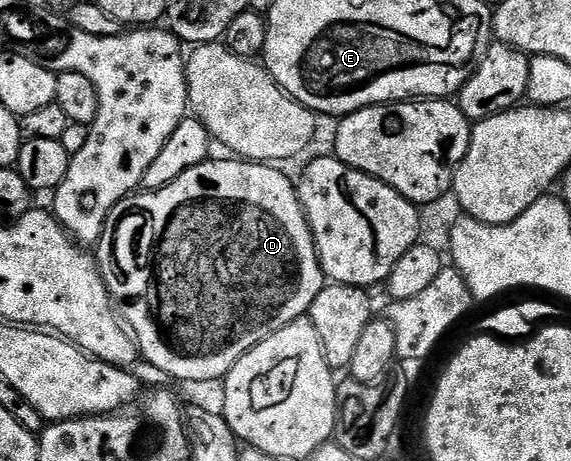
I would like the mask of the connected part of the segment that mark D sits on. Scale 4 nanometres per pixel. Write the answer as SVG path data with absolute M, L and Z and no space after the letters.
M210 158L205 163L199 166L191 166L191 170L187 170L183 174L179 174L179 178L175 178L167 186L162 188L154 188L152 190L141 190L132 196L126 196L125 199L119 201L114 208L109 211L109 217L105 223L105 229L101 235L101 239L95 248L95 259L97 261L97 267L101 270L101 277L103 282L107 286L109 295L113 297L113 303L124 323L127 325L133 337L137 339L137 346L140 355L143 360L146 360L153 368L158 368L161 372L166 372L169 376L174 376L177 380L190 380L193 384L205 384L208 380L220 381L225 377L230 370L235 366L235 362L239 362L239 358L243 358L243 354L247 354L255 347L259 342L263 342L271 334L275 334L279 330L283 330L283 326L287 326L292 320L300 320L306 315L311 306L311 302L315 302L315 298L319 294L319 290L323 290L327 283L327 277L325 272L321 269L321 263L317 260L317 247L313 241L313 235L309 229L309 223L305 217L305 211L301 205L301 199L297 197L297 189L294 181L289 181L283 173L280 172L280 167L270 166L265 162L250 162L240 158L228 158L229 160L216 160L216 158Z

